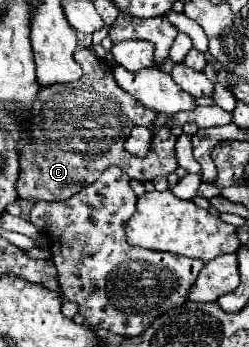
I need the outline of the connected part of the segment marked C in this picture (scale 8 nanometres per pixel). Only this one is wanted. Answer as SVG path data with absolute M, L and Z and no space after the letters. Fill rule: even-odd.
M88 47L76 51L76 63L82 67L82 77L76 83L64 83L64 85L50 85L50 87L40 87L40 93L36 97L36 105L32 105L32 145L24 145L22 153L20 153L20 179L16 183L18 187L18 195L22 199L34 199L34 201L62 201L68 199L68 193L78 193L82 187L88 187L92 181L96 181L100 177L100 173L108 167L120 167L124 169L132 179L138 181L146 181L146 179L154 179L158 175L168 175L176 169L176 155L174 155L174 143L176 137L172 135L172 129L184 123L196 123L198 127L206 129L206 127L220 127L220 125L228 125L232 123L232 115L220 107L198 107L194 111L182 111L170 117L170 121L164 127L156 127L156 111L146 109L144 105L140 105L138 101L134 101L128 93L124 93L114 77L112 77L112 67L100 59L98 55L94 55ZM136 125L144 125L148 129L152 129L154 139L162 139L162 145L154 145L152 153L148 153L148 157L132 157L126 149L124 149L124 141L128 139L128 133L136 127Z

